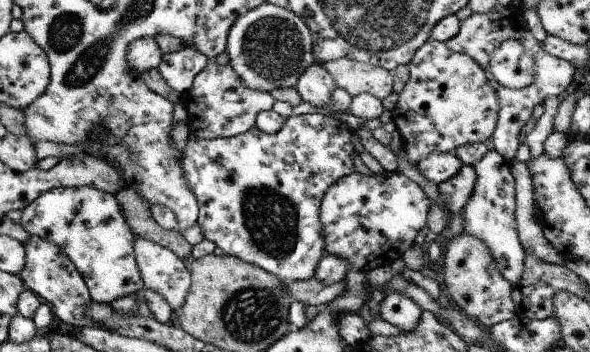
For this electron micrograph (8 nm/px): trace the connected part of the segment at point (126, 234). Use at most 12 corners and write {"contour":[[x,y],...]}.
{"contour":[[52,188],[16,216],[92,302],[144,288],[115,194]]}

